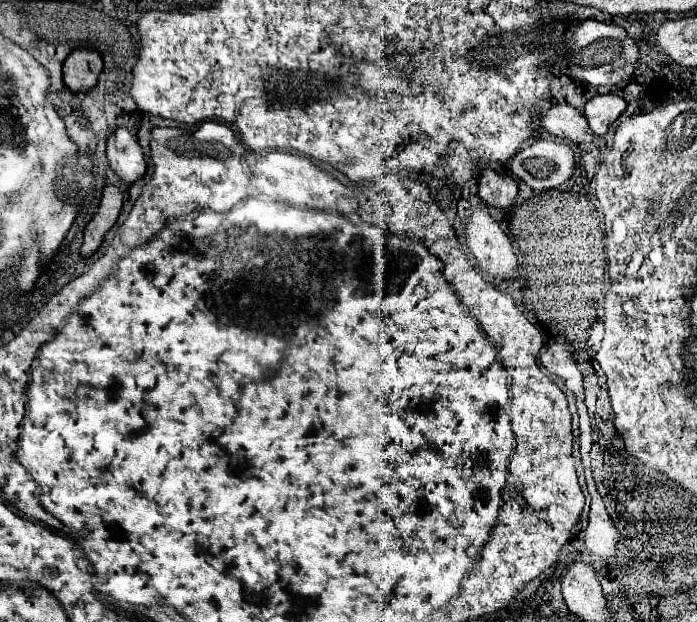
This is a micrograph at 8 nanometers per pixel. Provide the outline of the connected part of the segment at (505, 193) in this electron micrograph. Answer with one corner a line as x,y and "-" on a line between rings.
484,170
478,184
478,196
484,204
504,210
514,204
518,196
518,184
508,176
496,174
494,170

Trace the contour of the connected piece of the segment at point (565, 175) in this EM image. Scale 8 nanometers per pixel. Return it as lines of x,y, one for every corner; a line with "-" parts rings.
552,140
534,142
520,150
510,162
510,172
534,190
550,190
564,184
574,174
574,168
572,148

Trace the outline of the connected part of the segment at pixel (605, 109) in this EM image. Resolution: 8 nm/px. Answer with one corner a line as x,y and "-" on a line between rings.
600,94
586,102
584,114
588,118
592,132
598,136
606,136
610,124
616,122
624,110
626,110
624,98
620,98
616,94

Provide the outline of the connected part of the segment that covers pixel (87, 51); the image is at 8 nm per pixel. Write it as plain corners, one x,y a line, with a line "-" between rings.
76,48
64,60
64,82
72,92
86,92
96,86
102,72
102,56
92,48

